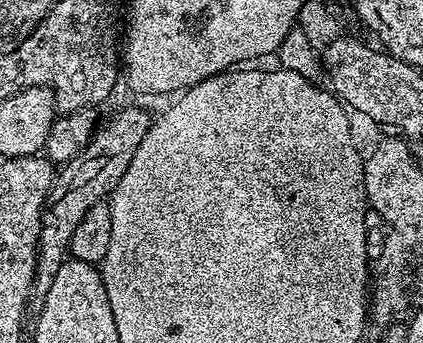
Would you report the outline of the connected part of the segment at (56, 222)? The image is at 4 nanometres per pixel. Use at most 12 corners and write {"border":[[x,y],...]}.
{"border":[[124,107],[59,168],[28,306],[40,312],[90,205],[122,181],[153,116]]}

